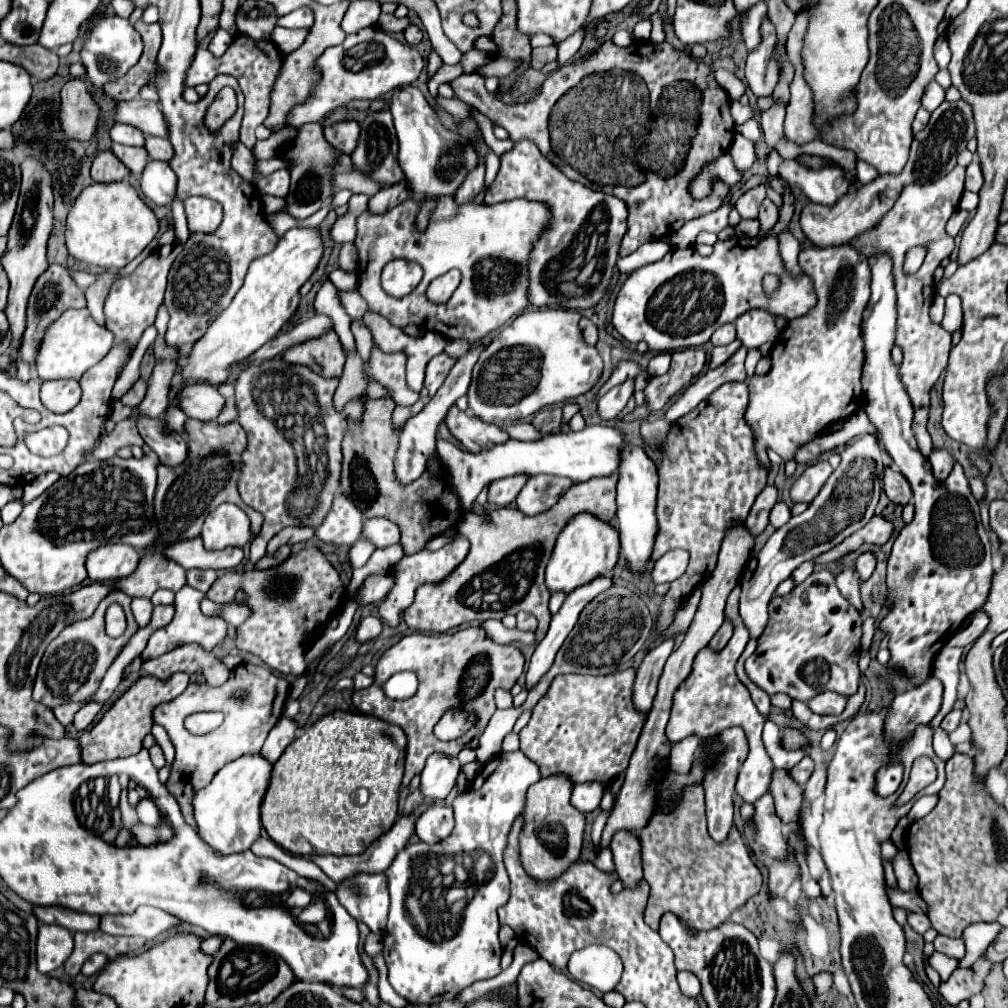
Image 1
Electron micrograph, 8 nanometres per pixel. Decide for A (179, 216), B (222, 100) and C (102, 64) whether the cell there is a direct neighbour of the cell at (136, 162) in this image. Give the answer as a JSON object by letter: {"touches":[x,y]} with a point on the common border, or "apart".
{"A":"apart","B":"apart","C":"apart"}

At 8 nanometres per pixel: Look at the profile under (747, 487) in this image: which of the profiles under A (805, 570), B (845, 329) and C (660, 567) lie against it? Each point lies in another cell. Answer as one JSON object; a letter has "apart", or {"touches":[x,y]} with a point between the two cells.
{"A":"apart","B":{"touches":[751,428]},"C":{"touches":[687,564]}}

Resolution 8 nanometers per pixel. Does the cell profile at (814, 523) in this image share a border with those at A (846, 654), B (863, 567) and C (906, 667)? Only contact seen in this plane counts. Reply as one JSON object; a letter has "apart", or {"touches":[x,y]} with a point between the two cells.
{"A":{"touches":[768,617]},"B":"apart","C":{"touches":[881,448]}}

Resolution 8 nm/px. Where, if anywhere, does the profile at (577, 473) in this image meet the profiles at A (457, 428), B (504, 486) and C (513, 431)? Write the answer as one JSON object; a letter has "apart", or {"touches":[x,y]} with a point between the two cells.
{"A":{"touches":[489,448]},"B":{"touches":[508,477]},"C":{"touches":[527,440]}}

